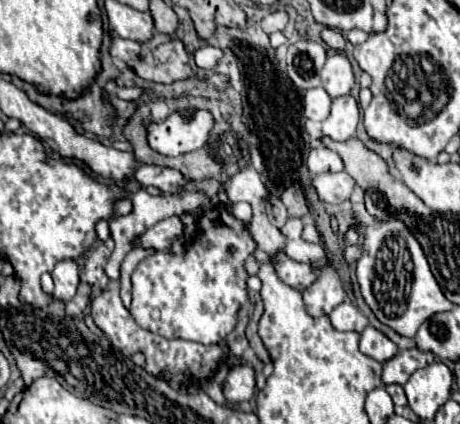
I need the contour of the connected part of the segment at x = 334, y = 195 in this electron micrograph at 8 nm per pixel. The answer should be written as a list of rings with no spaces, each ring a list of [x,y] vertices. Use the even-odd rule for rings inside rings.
[[[327,172],[327,174],[313,176],[313,186],[323,202],[341,204],[341,202],[349,200],[349,196],[355,188],[355,182],[347,172],[339,172],[339,174]]]

